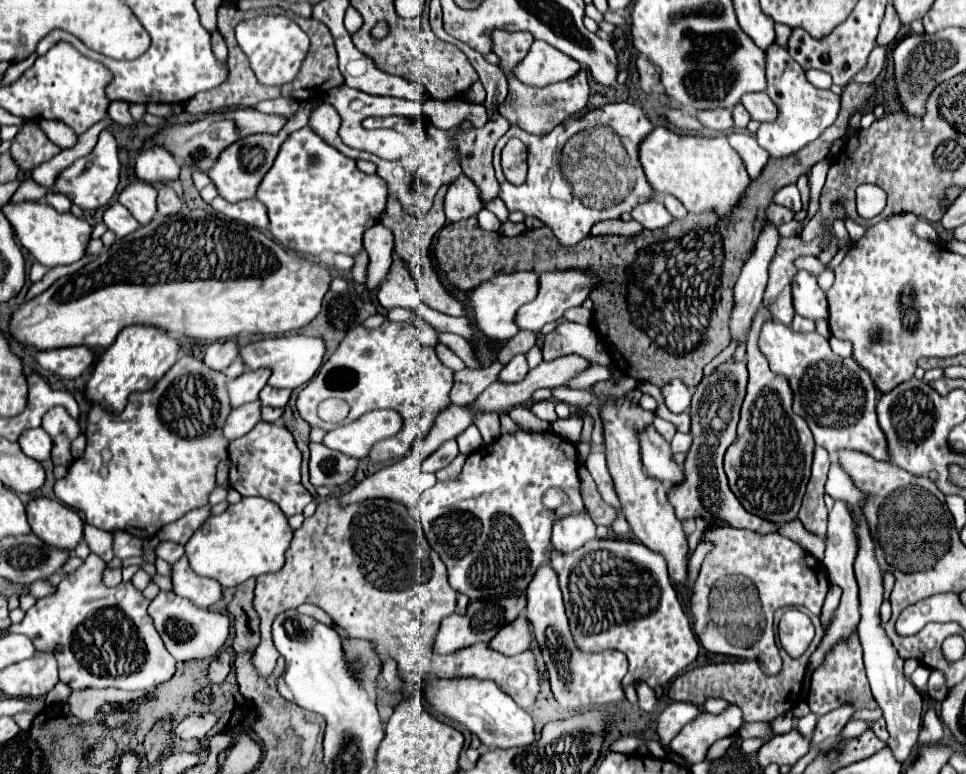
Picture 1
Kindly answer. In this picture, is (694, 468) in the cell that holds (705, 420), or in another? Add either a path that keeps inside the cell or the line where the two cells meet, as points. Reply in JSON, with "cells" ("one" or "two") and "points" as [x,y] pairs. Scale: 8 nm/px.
{"cells":"one","points":[[700,439],[695,447]]}

